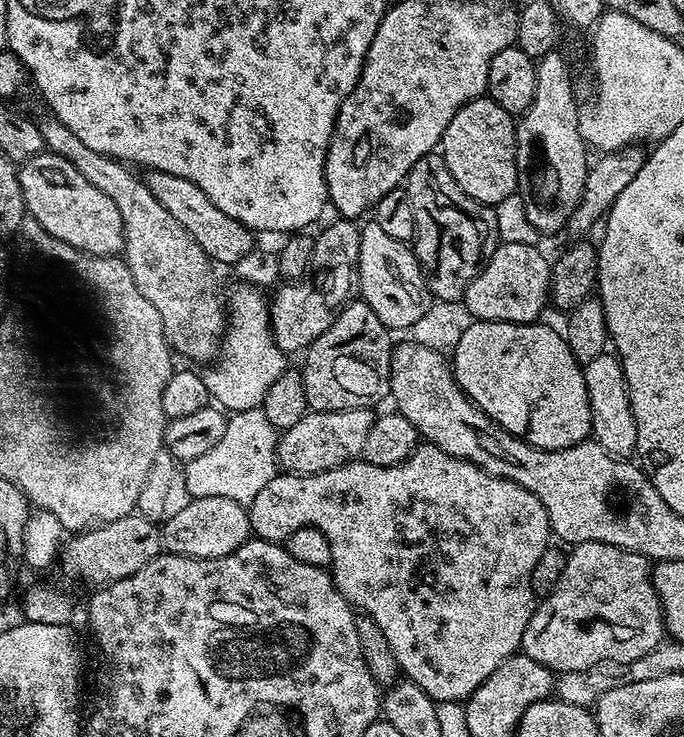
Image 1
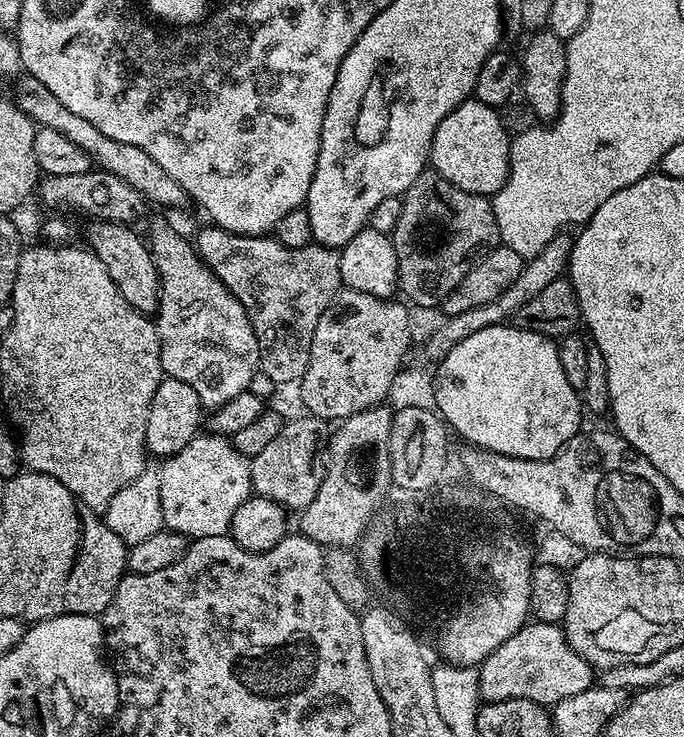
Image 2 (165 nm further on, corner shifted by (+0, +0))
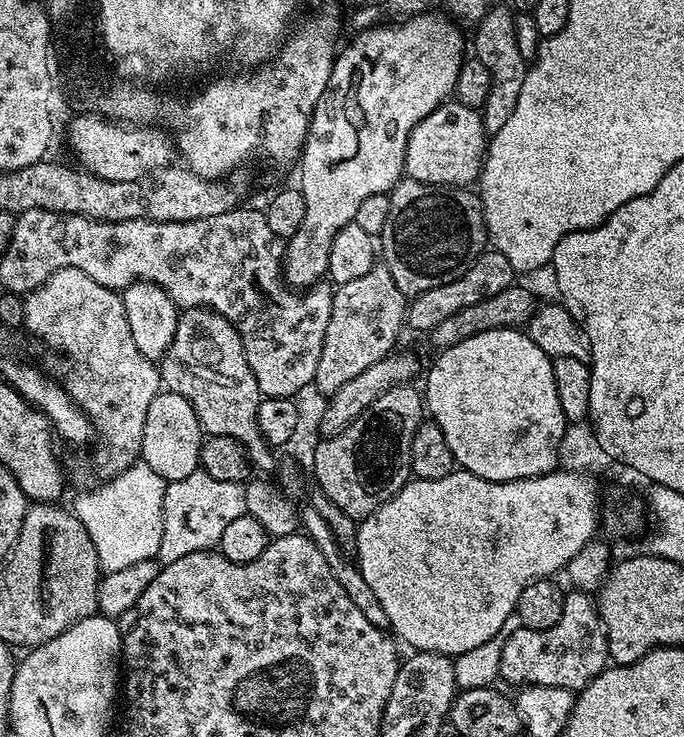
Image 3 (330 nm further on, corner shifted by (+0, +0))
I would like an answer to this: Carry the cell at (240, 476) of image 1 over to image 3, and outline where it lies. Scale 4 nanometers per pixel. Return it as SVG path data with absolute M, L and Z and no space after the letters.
M202 470L190 474L190 478L167 481L165 501L162 502L162 544L158 555L159 563L166 565L178 562L178 558L186 558L186 554L215 549L226 531L226 526L230 526L234 518L245 513L244 484L210 478L210 474Z

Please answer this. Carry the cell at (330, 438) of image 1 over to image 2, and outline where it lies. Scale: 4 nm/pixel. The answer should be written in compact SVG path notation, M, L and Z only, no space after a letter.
M306 415L285 423L284 429L252 461L252 491L262 498L278 502L286 510L302 510L314 502L318 486L326 479L326 445L330 428L323 420Z

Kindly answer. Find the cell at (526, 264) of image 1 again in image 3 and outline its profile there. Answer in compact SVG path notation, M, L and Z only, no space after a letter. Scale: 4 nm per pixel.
M485 250L482 255L458 278L446 282L446 286L434 286L434 290L426 290L422 294L411 297L406 308L406 324L416 332L427 334L438 326L438 322L446 322L450 314L458 314L466 306L474 306L474 302L482 302L482 298L494 298L494 294L502 294L502 290L513 287L514 273L510 262L506 262L506 254L495 250Z

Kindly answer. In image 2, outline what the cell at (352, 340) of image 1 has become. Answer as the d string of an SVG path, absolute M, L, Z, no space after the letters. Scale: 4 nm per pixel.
M353 288L341 290L332 299L331 306L324 311L322 318L318 318L318 326L314 326L314 338L310 342L310 362L299 380L307 415L325 422L339 422L347 416L383 405L387 401L394 378L405 367L404 355L408 352L408 343L413 343L414 340L409 309L404 309L405 305L397 300L362 294Z

